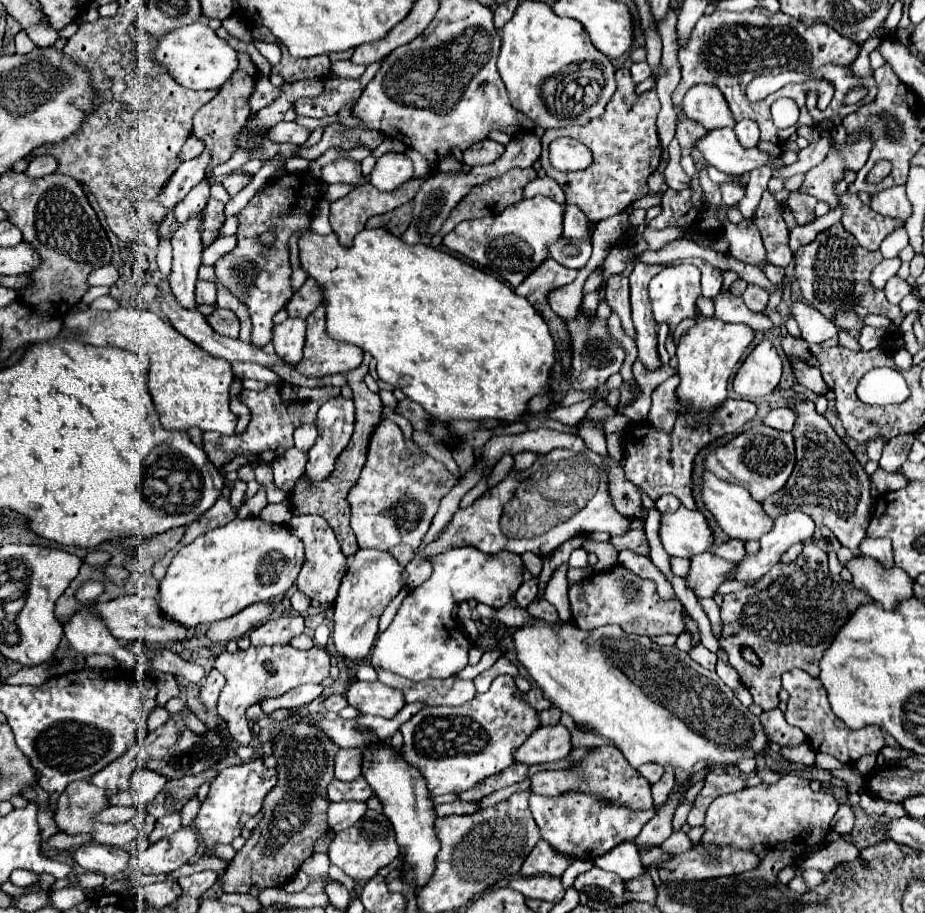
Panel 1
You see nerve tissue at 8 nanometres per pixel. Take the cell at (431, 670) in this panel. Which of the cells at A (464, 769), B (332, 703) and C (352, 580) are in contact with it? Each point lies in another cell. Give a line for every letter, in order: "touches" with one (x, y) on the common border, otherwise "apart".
A: apart
B: apart
C: touches (372, 645)

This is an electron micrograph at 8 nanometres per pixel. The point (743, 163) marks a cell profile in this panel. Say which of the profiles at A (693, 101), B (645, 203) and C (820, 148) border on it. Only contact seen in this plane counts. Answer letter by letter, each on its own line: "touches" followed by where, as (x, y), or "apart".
A: touches (721, 127)
B: apart
C: touches (789, 164)

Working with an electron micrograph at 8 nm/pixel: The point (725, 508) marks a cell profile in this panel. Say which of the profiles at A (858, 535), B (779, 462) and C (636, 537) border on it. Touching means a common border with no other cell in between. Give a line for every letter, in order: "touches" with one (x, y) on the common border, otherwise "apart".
A: touches (766, 512)
B: touches (735, 484)
C: apart

